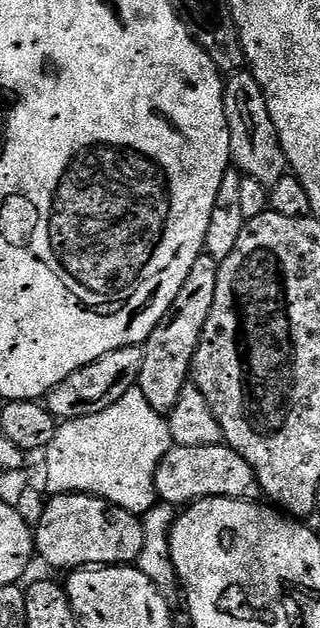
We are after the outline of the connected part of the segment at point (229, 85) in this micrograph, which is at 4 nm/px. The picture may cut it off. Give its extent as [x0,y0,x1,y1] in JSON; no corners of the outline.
[225,71,287,187]

